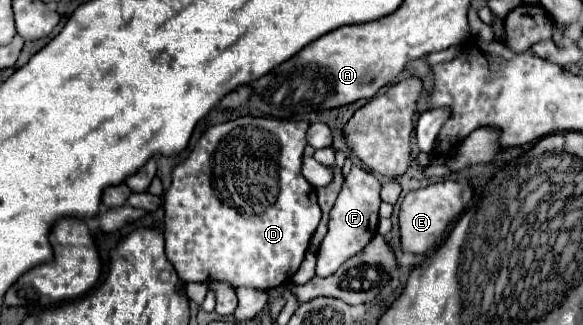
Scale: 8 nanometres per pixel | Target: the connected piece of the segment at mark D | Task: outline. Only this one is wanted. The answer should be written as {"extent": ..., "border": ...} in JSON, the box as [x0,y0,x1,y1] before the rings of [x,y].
{"extent":[165,117,321,291],"border":[[[239,117],[213,125],[201,135],[191,155],[173,169],[171,187],[165,193],[165,251],[181,279],[187,283],[225,281],[235,289],[253,287],[263,291],[291,281],[321,219],[315,187],[301,175],[309,126],[305,120]]]}

